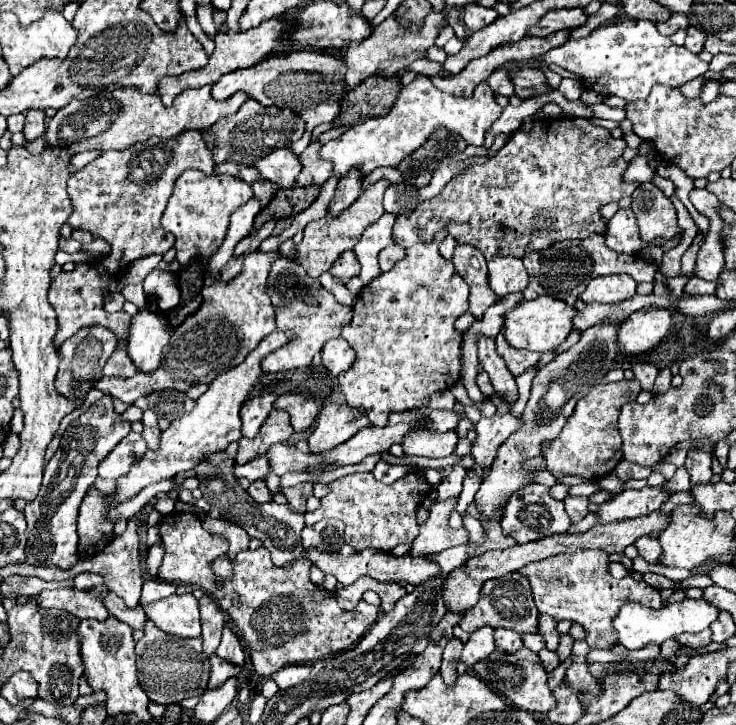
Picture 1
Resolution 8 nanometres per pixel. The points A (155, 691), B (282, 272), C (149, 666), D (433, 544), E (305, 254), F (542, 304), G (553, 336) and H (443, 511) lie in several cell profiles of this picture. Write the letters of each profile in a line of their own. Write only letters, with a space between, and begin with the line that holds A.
A C
B
D H
E
F G

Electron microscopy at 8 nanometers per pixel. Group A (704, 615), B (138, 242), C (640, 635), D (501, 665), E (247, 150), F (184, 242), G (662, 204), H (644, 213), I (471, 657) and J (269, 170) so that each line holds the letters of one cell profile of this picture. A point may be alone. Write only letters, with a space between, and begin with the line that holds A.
A C
B
D
E
F
G H
I
J

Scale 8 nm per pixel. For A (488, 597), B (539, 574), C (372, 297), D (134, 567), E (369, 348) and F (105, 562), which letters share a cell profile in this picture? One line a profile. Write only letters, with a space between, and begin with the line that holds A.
A
B
C E
D F

